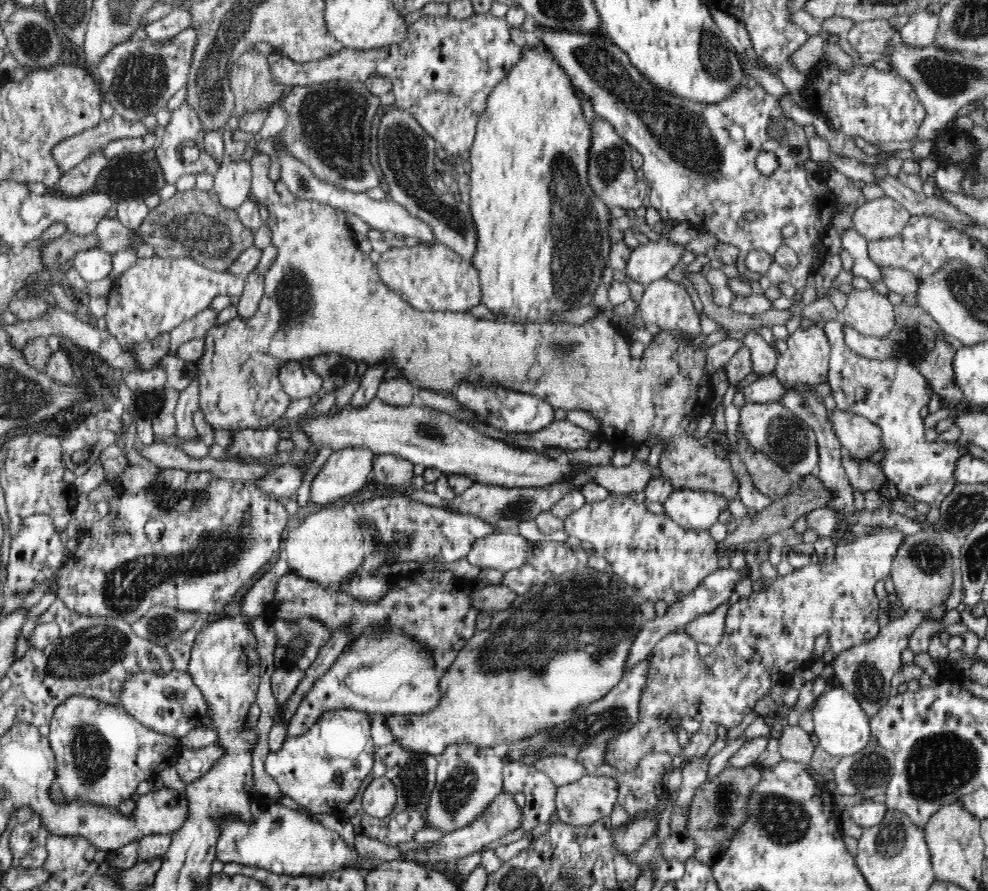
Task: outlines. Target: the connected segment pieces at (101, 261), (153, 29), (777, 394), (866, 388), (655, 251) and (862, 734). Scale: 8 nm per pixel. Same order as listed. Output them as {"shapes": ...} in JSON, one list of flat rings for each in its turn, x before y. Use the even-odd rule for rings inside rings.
{"shapes":[[[100,247,77,252,70,262,86,282,96,282,112,271,111,254]],[[177,6,176,9,160,18,160,20,146,25,147,40,158,44,170,42,191,25,190,12,186,11,184,6]],[[766,374,758,377,756,381,744,386,733,398,733,406,742,408,745,403,778,402,788,389,782,386,776,375]],[[840,317,821,324,830,343,828,382,831,386,832,396,838,409,850,411,863,416,873,424,880,426,883,433,884,459,881,461,882,469,887,481,897,485,902,497,908,499,913,505,928,510,939,507,946,496,955,488,954,470,956,460,968,454,966,447,957,447,954,443,936,441,928,443,925,440,924,419,920,417,922,408,930,402,934,389,930,388,926,377,914,365,894,358,876,360,858,356,844,341,844,322]],[[650,240,631,250,625,271,628,280,645,286,666,274,681,261,682,244,662,243]],[[833,686,812,704,814,734,819,738,819,746,831,755,844,758,860,752,872,738,871,719,848,689]]]}

